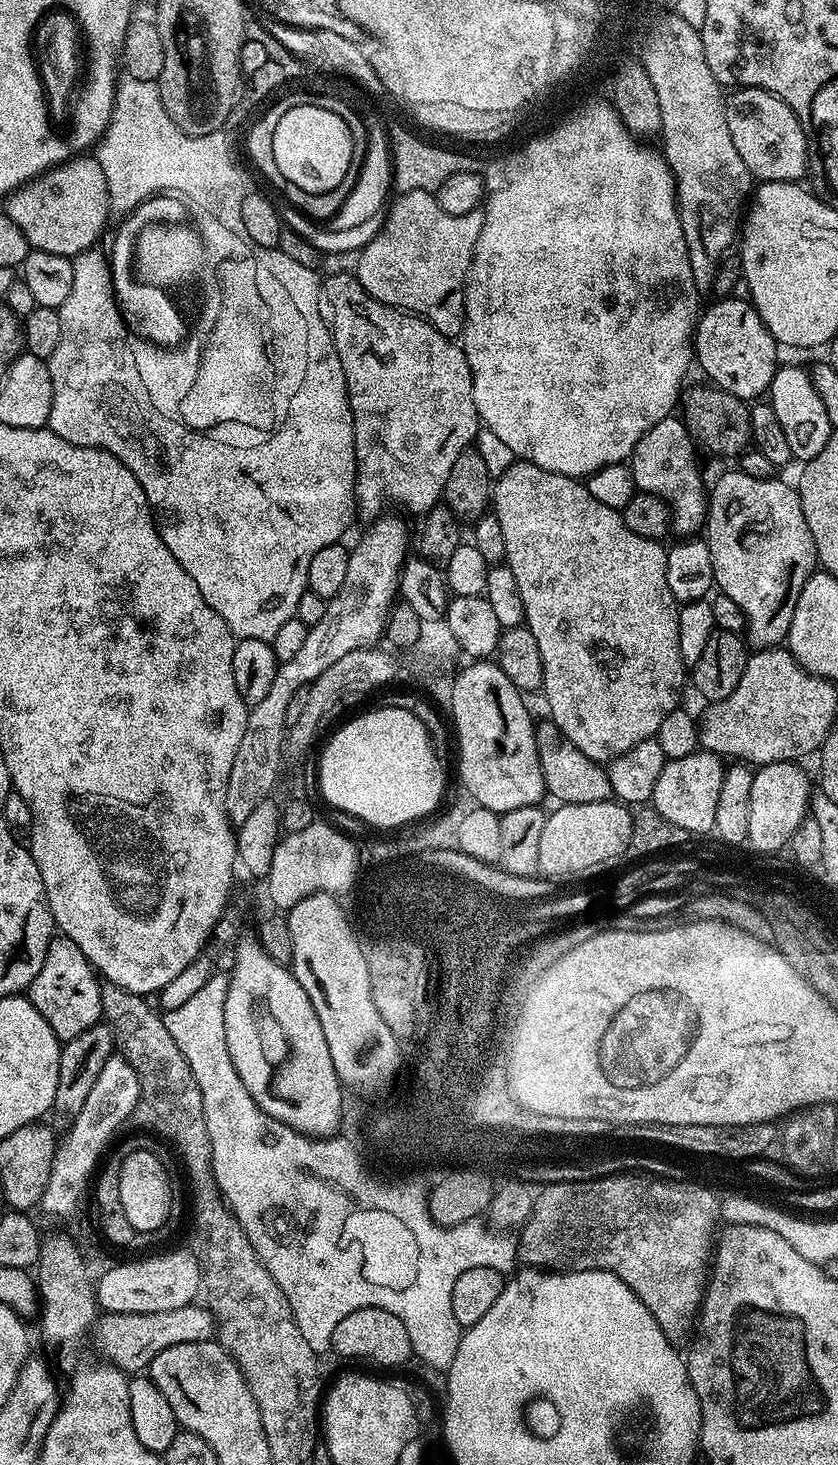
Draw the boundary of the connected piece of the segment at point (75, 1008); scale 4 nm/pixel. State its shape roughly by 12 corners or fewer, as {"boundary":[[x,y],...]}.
{"boundary":[[53,935],[26,993],[62,1042],[101,1023],[101,981]]}

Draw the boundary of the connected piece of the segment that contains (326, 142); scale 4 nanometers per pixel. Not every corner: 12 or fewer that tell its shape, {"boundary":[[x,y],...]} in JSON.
{"boundary":[[295,106],[274,161],[306,193],[334,190],[352,134],[332,110]]}

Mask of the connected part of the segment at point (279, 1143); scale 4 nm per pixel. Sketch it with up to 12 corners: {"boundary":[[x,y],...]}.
{"boundary":[[228,976],[163,1019],[213,1174],[313,1350],[390,1310],[448,1369],[474,1219],[368,1183],[270,1118],[230,1062]]}

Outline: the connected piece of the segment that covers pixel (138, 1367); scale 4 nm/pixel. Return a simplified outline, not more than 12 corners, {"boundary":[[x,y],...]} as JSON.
{"boundary":[[200,1302],[150,1314],[101,1315],[96,1348],[126,1374],[162,1350],[213,1339]]}

